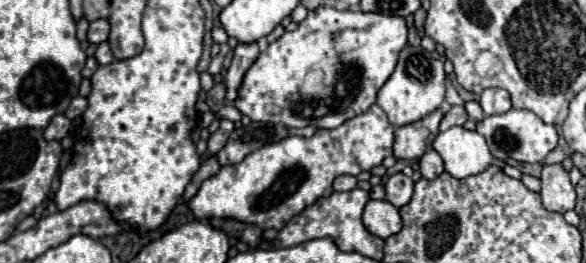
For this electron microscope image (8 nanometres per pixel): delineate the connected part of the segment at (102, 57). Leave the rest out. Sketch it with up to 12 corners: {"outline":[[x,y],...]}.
{"outline":[[108,42],[96,48],[94,58],[98,64],[110,64],[114,60]]}

